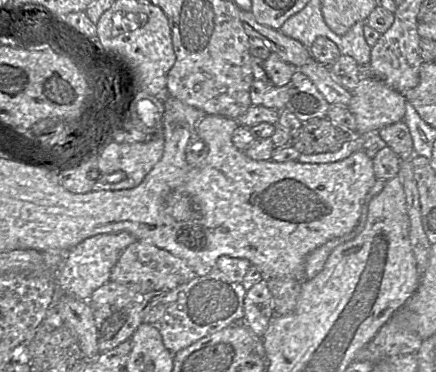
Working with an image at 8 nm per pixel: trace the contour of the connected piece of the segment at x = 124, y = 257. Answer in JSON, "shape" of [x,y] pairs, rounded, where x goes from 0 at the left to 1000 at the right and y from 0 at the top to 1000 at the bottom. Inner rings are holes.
{"shape":[[[310,648],[275,685],[255,726],[252,755],[314,763],[337,785],[351,780],[383,785],[431,761],[450,742],[450,734],[422,699],[353,661],[349,653]]]}

